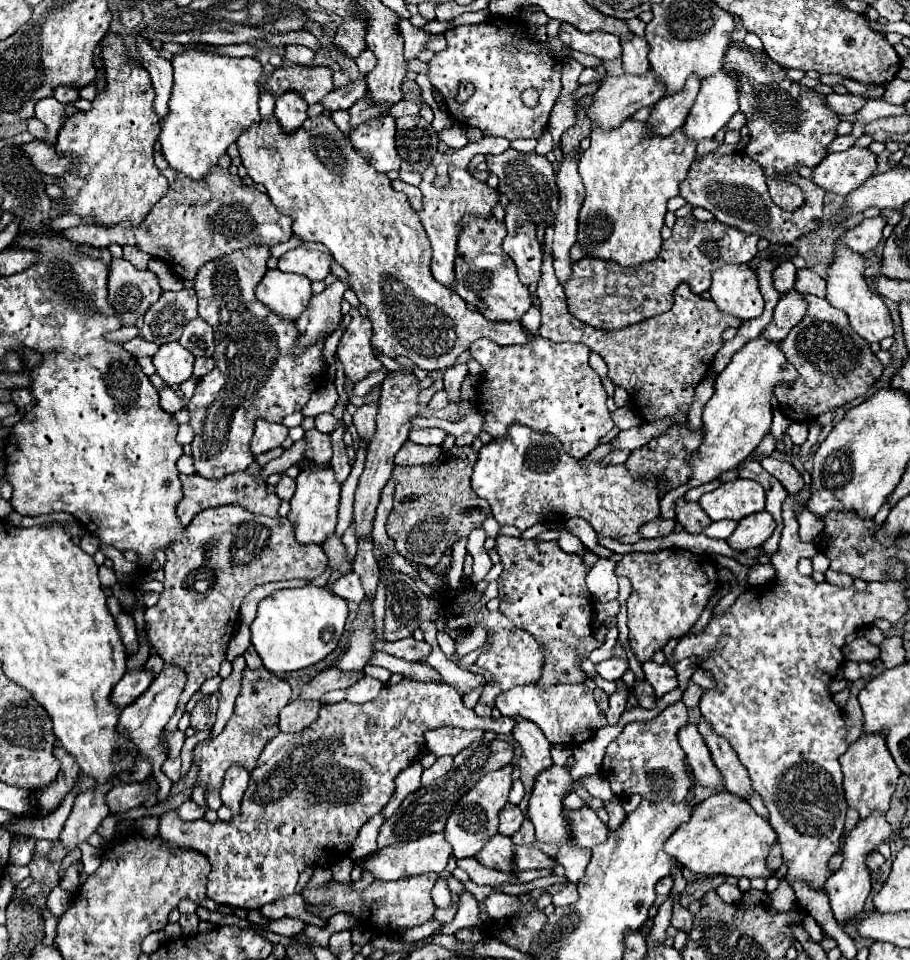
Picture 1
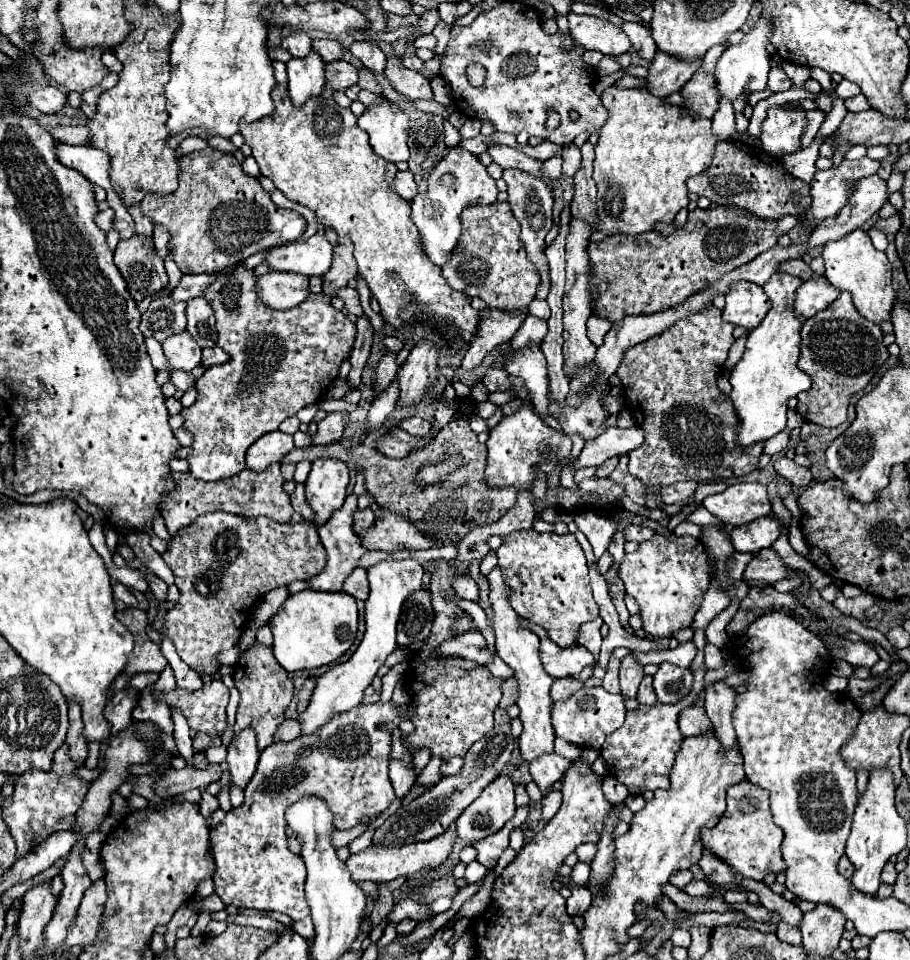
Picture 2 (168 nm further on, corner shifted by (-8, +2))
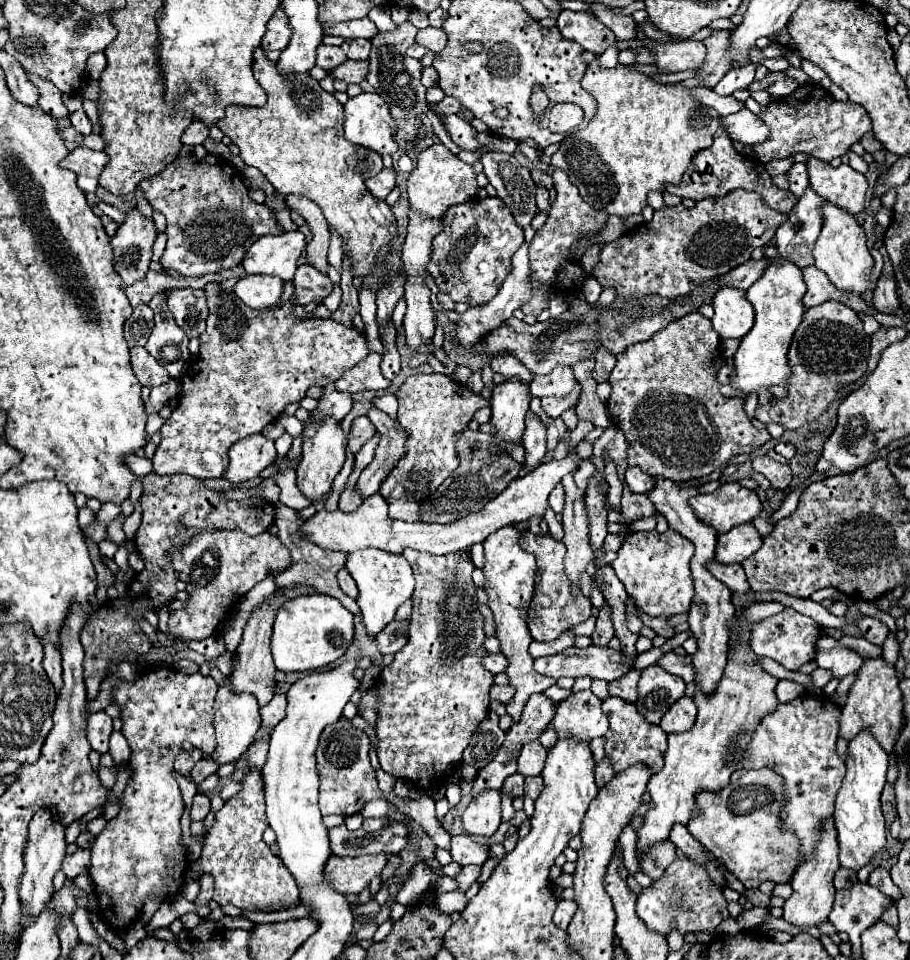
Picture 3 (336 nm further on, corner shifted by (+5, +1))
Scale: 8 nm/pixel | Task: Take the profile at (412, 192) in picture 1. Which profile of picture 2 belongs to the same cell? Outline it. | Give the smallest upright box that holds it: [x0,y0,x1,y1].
[392,170,418,200]

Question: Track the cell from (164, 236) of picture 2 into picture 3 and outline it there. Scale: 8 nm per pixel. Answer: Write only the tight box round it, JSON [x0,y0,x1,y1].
[134,187,153,219]

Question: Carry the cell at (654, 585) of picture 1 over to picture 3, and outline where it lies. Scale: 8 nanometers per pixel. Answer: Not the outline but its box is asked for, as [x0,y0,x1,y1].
[611,529,695,617]

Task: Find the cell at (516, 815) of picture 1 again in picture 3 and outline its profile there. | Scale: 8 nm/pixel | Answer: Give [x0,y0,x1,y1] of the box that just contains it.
[503,773,525,797]

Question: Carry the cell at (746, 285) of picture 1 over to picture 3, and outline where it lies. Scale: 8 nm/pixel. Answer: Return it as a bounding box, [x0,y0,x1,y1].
[711,287,753,339]

